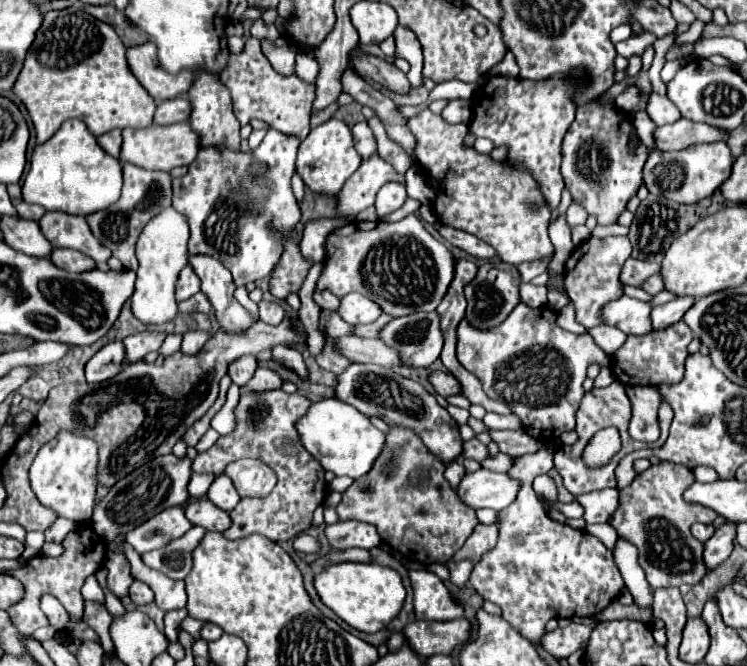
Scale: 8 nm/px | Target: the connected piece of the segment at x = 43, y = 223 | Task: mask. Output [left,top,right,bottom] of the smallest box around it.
[40,212,110,262]

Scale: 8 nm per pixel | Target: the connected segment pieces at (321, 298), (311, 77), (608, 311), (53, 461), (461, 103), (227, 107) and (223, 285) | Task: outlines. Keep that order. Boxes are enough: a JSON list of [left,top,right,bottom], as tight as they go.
[[313,290,340,311],[296,56,318,84],[600,296,650,334],[32,432,98,524],[442,100,472,124],[188,70,240,150],[190,256,256,332]]

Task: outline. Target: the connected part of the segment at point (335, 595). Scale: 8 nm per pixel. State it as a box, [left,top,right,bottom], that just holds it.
[314,562,406,634]

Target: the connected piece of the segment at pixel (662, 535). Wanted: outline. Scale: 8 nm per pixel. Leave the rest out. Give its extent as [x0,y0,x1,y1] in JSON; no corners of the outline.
[608,462,716,590]

